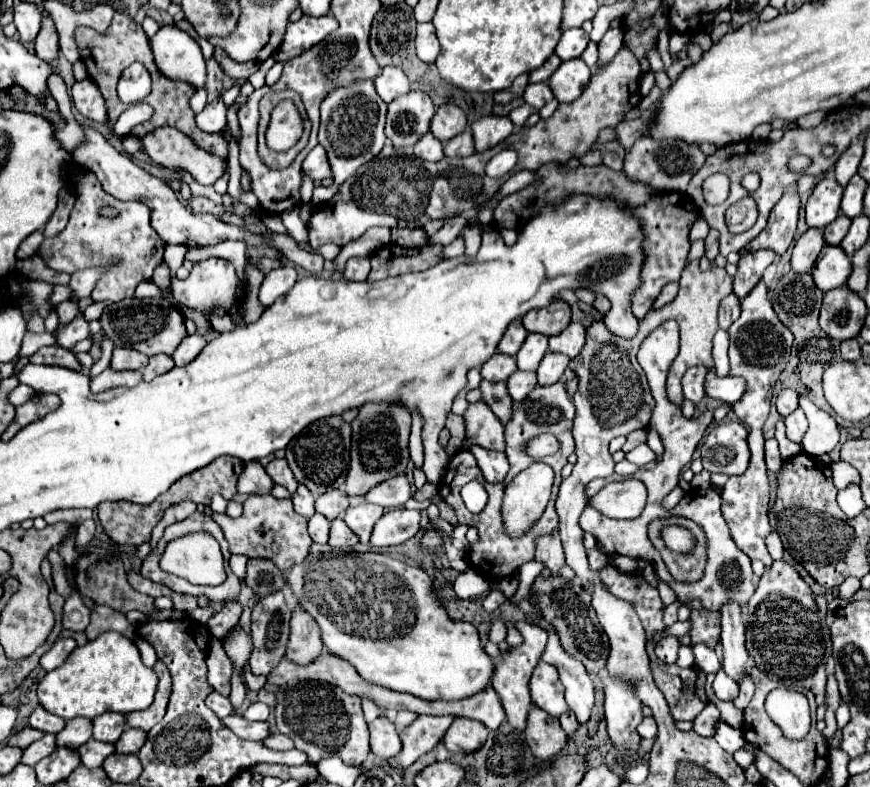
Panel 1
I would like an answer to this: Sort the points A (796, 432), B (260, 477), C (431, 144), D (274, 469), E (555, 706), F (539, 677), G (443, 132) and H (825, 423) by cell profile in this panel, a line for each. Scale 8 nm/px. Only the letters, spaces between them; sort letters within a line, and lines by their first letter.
A
B
C
D
E F
G
H

